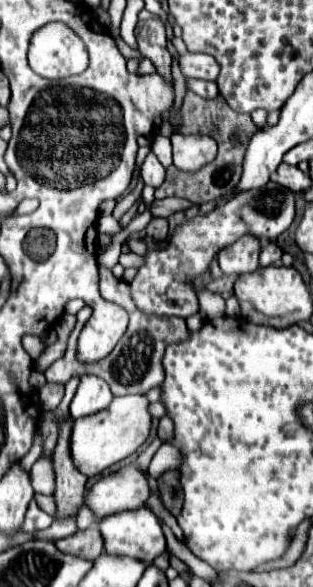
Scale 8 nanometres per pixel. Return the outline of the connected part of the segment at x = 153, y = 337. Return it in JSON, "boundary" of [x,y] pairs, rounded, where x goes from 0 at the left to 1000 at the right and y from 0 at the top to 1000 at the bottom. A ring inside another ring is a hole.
{"boundary":[[[316,451],[316,465],[323,465],[323,506],[342,513],[361,513],[374,520],[387,520],[406,533],[412,533],[412,557],[399,564],[399,571],[387,574],[387,581],[374,584],[374,591],[355,598],[355,605],[342,605],[329,615],[304,618],[304,622],[240,622],[240,584],[246,584],[246,571],[265,560],[265,554],[278,550],[278,543],[291,540],[291,526],[265,523],[246,533],[246,554],[227,564],[220,578],[214,578],[214,598],[195,612],[182,612],[150,632],[144,642],[163,652],[195,652],[208,656],[227,642],[265,642],[265,639],[310,639],[323,646],[335,646],[361,666],[361,673],[457,673],[470,670],[482,659],[508,659],[521,652],[521,601],[527,591],[546,584],[572,584],[604,571],[604,560],[591,554],[591,543],[578,540],[470,540],[463,533],[444,533],[444,526],[431,523],[431,516],[419,513],[412,503],[412,486],[387,475],[367,475],[355,458]]]}

